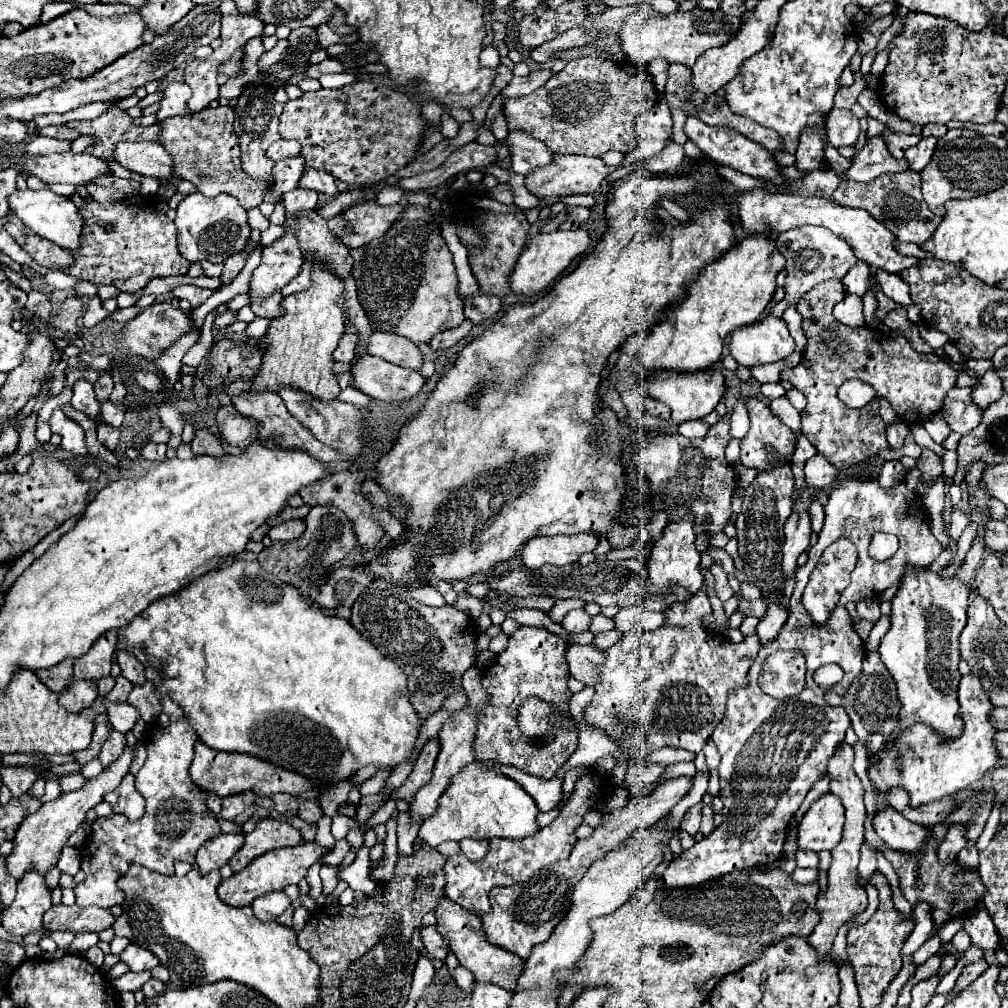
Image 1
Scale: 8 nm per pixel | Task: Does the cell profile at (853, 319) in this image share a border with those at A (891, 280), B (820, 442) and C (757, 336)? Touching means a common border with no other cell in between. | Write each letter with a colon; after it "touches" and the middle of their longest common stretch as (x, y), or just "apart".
A: apart
B: touches (840, 320)
C: apart

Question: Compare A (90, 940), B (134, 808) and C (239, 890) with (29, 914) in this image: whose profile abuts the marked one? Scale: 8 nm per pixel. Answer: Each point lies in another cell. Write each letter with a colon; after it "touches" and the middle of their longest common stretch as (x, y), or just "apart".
A: apart
B: apart
C: apart

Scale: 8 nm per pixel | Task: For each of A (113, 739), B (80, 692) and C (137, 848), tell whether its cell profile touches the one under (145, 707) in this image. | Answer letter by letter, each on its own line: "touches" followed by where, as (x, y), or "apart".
A: apart
B: apart
C: touches (161, 709)

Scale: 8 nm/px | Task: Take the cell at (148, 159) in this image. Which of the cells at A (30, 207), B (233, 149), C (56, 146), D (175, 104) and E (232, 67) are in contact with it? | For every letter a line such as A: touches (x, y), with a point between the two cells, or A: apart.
A: apart
B: touches (167, 154)
C: apart
D: apart
E: apart

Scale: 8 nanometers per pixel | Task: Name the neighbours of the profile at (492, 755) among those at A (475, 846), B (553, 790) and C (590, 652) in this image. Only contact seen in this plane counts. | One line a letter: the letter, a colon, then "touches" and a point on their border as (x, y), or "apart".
A: apart
B: touches (519, 769)
C: touches (567, 661)

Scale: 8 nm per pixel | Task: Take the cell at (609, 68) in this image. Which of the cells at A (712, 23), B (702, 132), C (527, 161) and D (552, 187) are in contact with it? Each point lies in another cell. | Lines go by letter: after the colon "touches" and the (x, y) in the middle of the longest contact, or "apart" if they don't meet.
A: touches (636, 62)
B: apart
C: touches (534, 138)
D: touches (578, 154)

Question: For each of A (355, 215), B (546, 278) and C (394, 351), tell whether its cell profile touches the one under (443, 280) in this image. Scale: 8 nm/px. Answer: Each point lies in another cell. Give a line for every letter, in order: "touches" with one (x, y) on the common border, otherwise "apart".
A: touches (382, 234)
B: apart
C: touches (397, 334)

